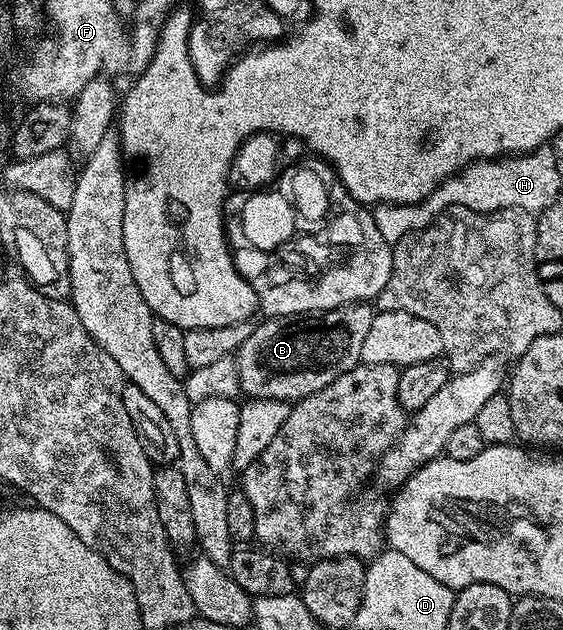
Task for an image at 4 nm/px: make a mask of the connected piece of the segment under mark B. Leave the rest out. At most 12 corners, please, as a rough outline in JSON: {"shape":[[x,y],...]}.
{"shape":[[366,302],[269,318],[236,355],[247,399],[295,403],[362,362]]}

